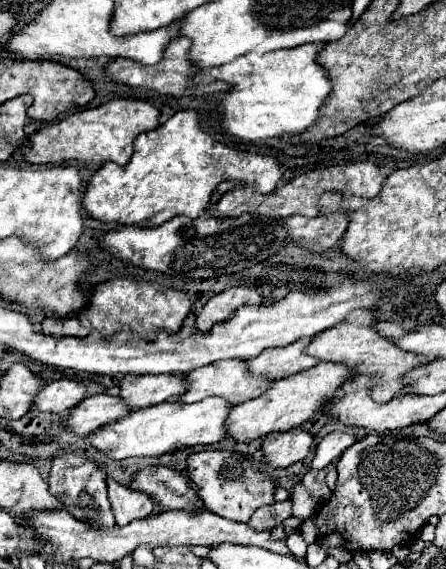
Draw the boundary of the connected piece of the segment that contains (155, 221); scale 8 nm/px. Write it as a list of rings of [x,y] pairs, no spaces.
[[[178,111],[158,129],[140,133],[134,141],[134,155],[124,167],[104,163],[92,175],[82,207],[92,219],[104,223],[158,227],[176,215],[196,219],[208,207],[212,191],[228,179],[270,193],[282,179],[282,171],[274,157],[226,147],[200,129],[194,111]]]

